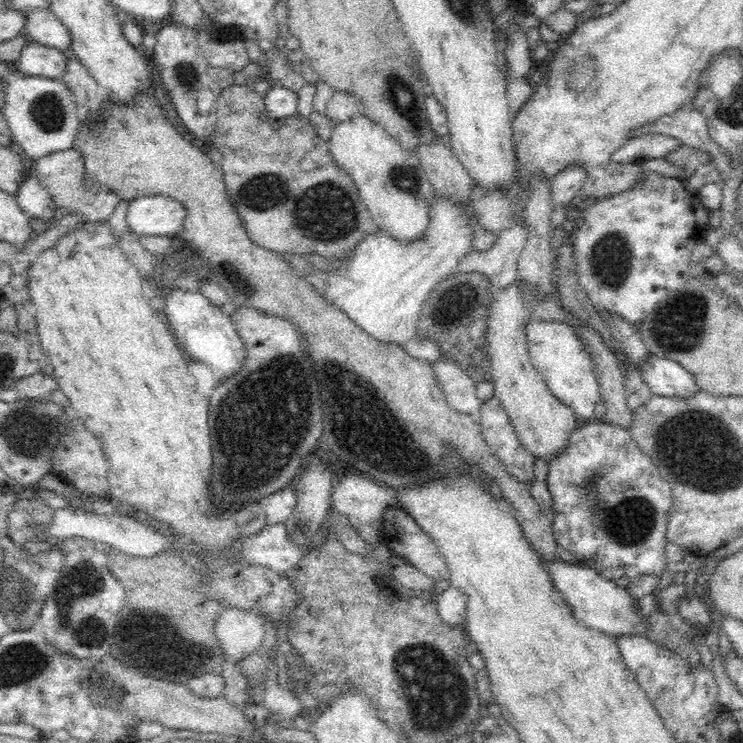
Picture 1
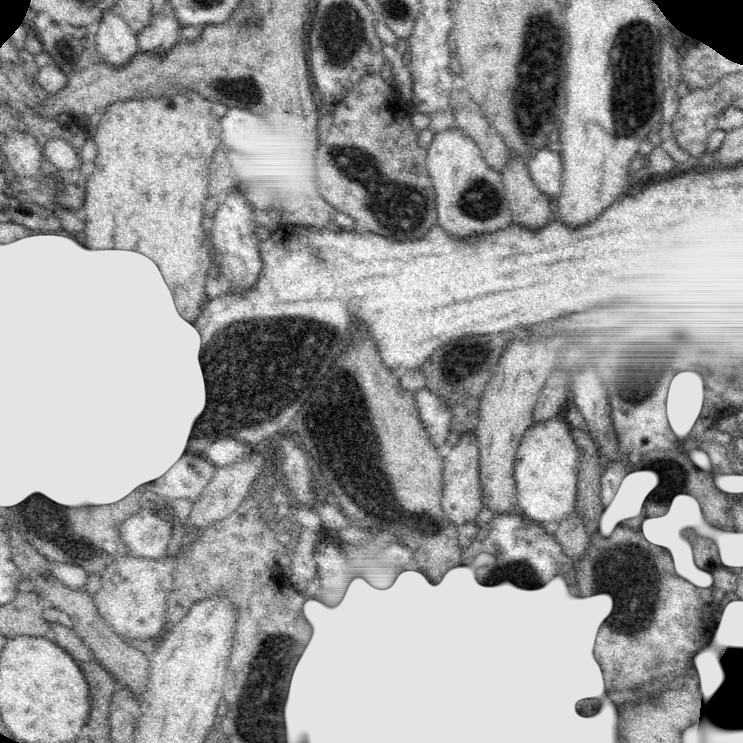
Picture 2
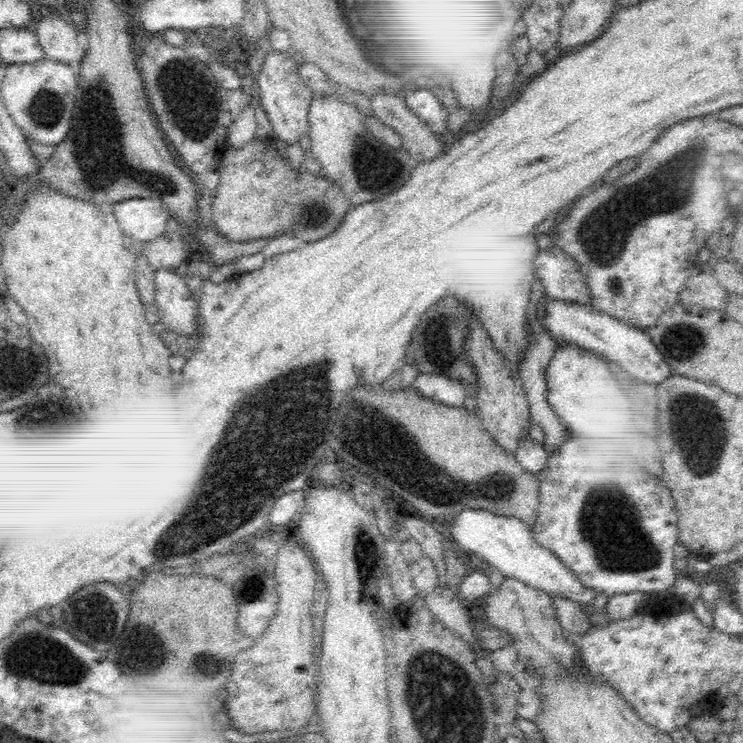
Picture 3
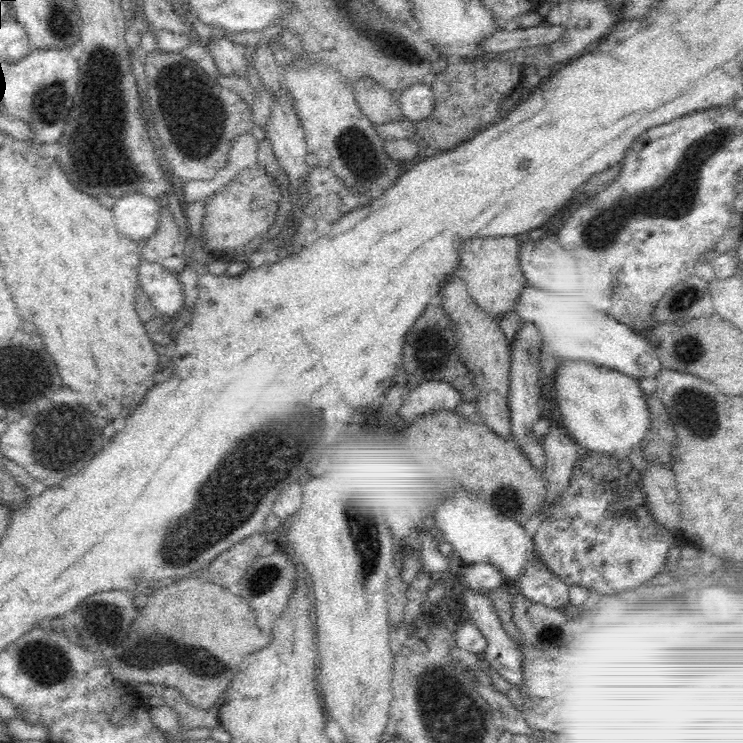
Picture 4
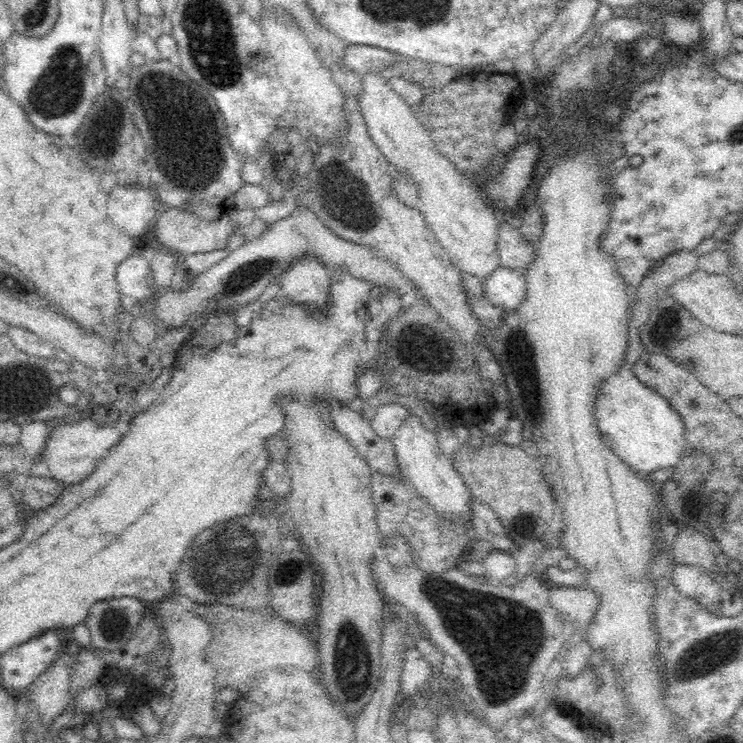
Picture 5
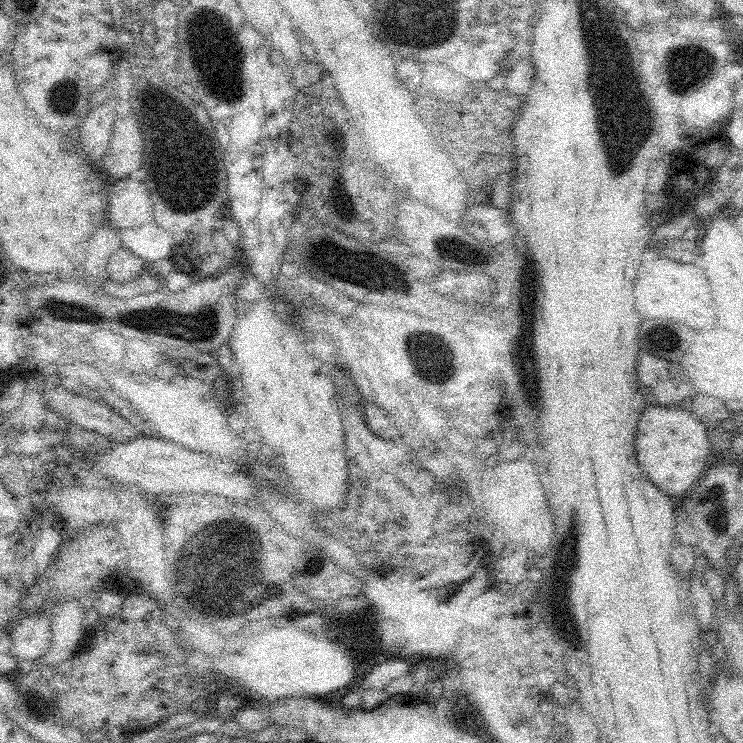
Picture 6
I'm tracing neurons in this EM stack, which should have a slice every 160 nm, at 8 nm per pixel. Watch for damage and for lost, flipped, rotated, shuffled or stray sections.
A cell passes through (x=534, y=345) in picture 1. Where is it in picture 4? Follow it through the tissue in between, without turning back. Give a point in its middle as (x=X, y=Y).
(x=607, y=413)

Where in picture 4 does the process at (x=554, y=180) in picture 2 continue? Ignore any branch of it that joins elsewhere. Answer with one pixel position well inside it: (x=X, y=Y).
(x=416, y=103)

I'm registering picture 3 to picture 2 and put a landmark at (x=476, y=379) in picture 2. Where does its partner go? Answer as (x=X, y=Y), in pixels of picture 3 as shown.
(x=467, y=329)

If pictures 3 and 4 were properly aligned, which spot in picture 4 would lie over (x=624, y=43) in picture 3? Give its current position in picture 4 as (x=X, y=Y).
(x=624, y=43)

